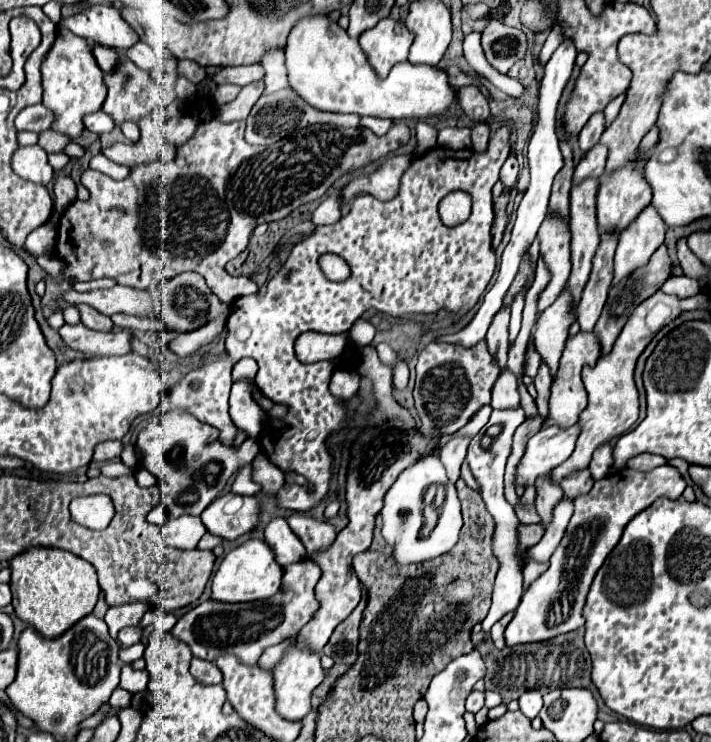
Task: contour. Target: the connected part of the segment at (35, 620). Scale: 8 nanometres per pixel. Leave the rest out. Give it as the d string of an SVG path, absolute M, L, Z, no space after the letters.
M34 547L12 559L12 605L14 615L34 627L42 637L52 639L68 631L80 617L86 617L96 607L100 585L98 575L88 561L74 557L62 549Z

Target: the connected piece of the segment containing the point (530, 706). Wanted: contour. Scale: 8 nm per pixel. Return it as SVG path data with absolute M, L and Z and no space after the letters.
M528 691L524 693L520 699L518 699L518 705L520 705L520 711L528 717L528 719L534 719L540 709L542 709L542 693L540 691Z

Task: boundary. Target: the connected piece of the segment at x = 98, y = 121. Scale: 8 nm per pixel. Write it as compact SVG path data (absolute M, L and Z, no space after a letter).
M96 111L92 115L84 115L84 127L96 135L102 135L102 133L110 133L114 129L114 121L104 111Z

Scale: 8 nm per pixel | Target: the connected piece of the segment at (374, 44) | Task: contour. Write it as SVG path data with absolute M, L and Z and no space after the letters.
M392 17L378 21L376 27L364 31L358 37L360 47L366 51L378 77L386 77L396 63L408 59L412 39L414 37L406 25L402 21L394 21Z

